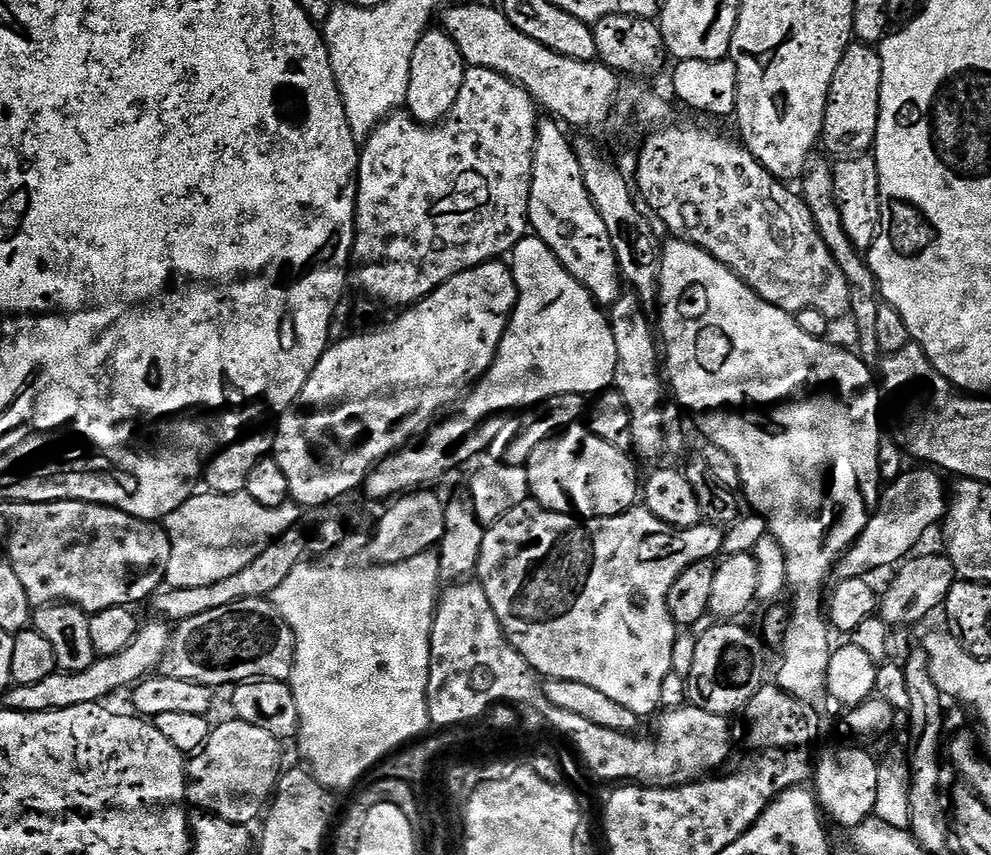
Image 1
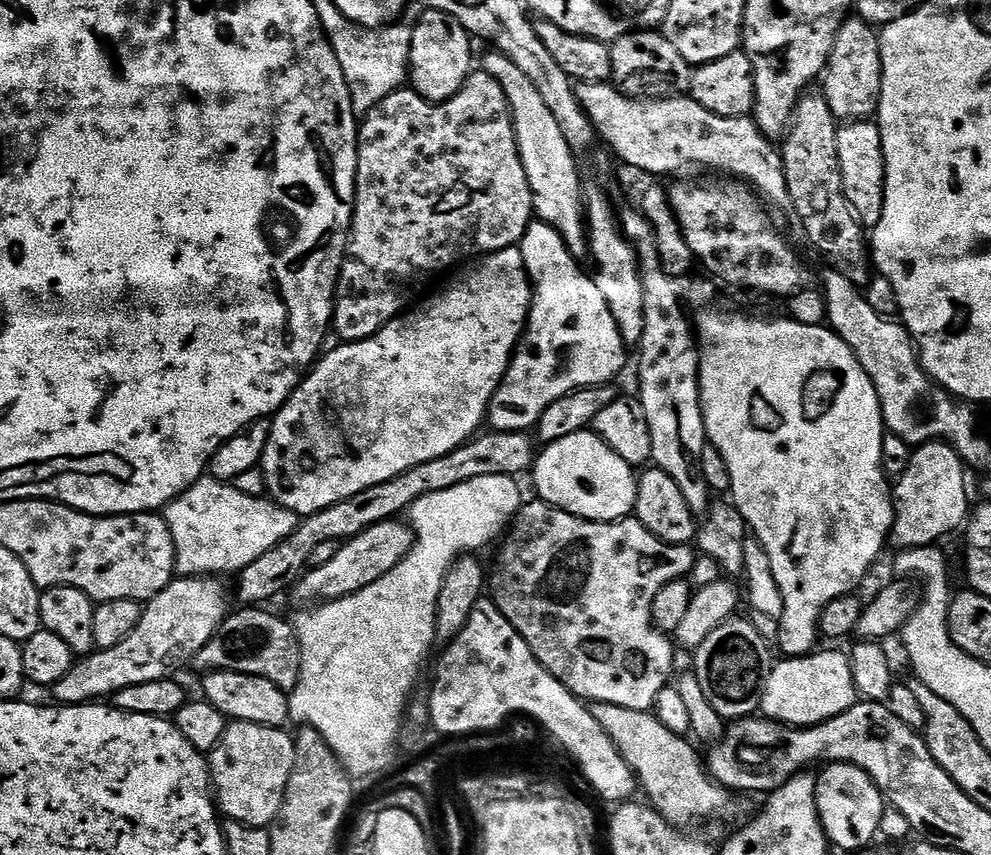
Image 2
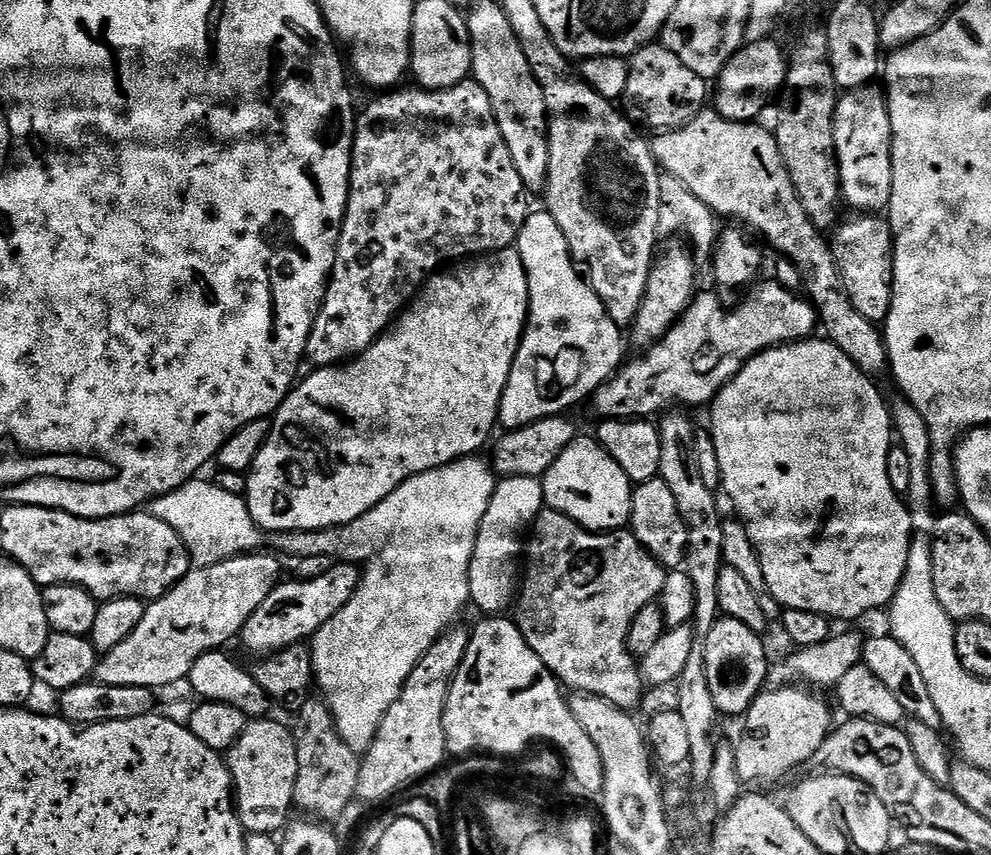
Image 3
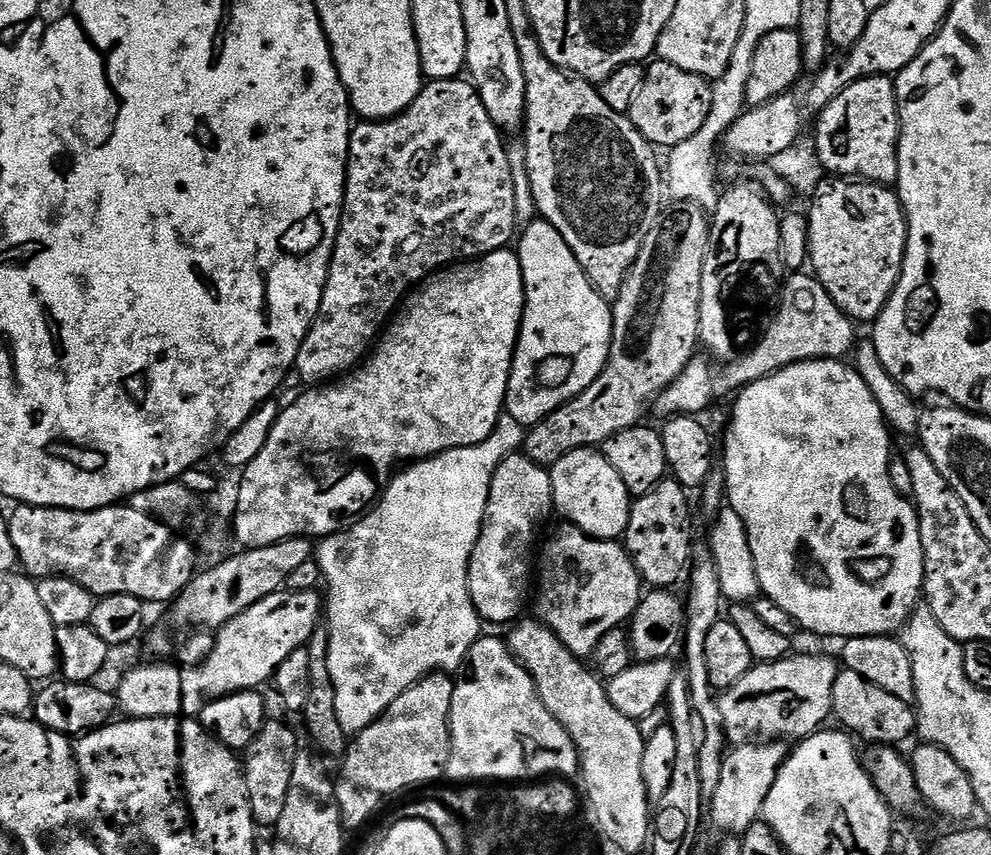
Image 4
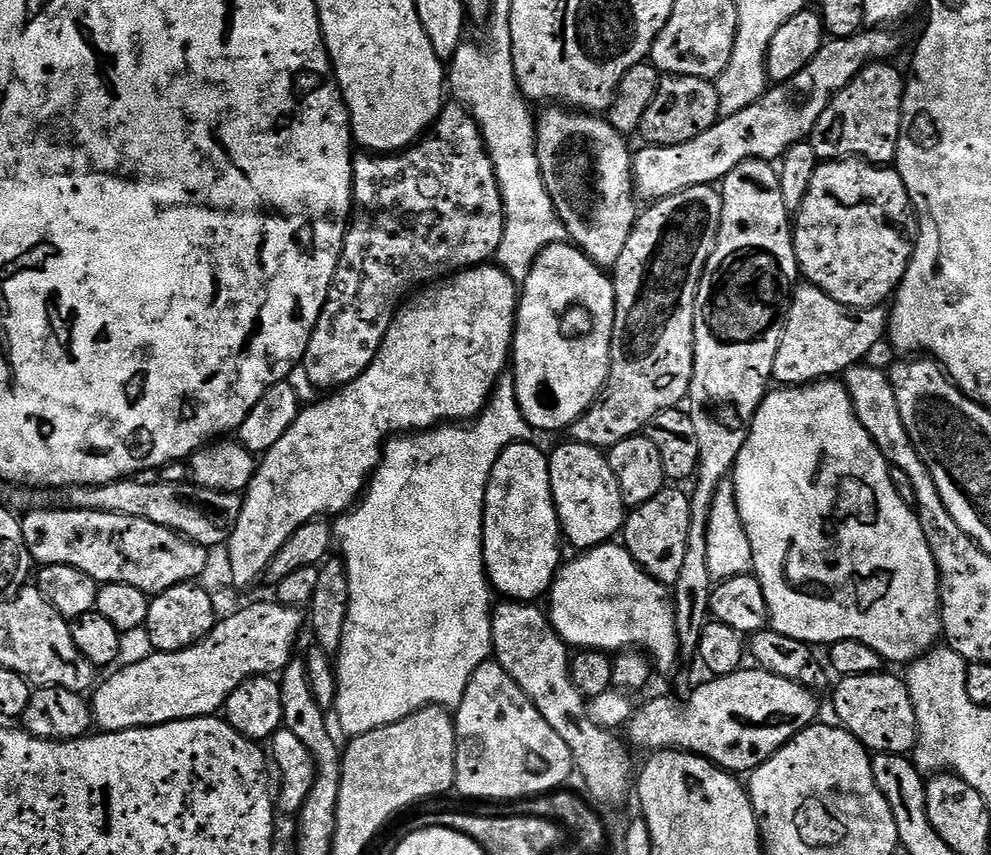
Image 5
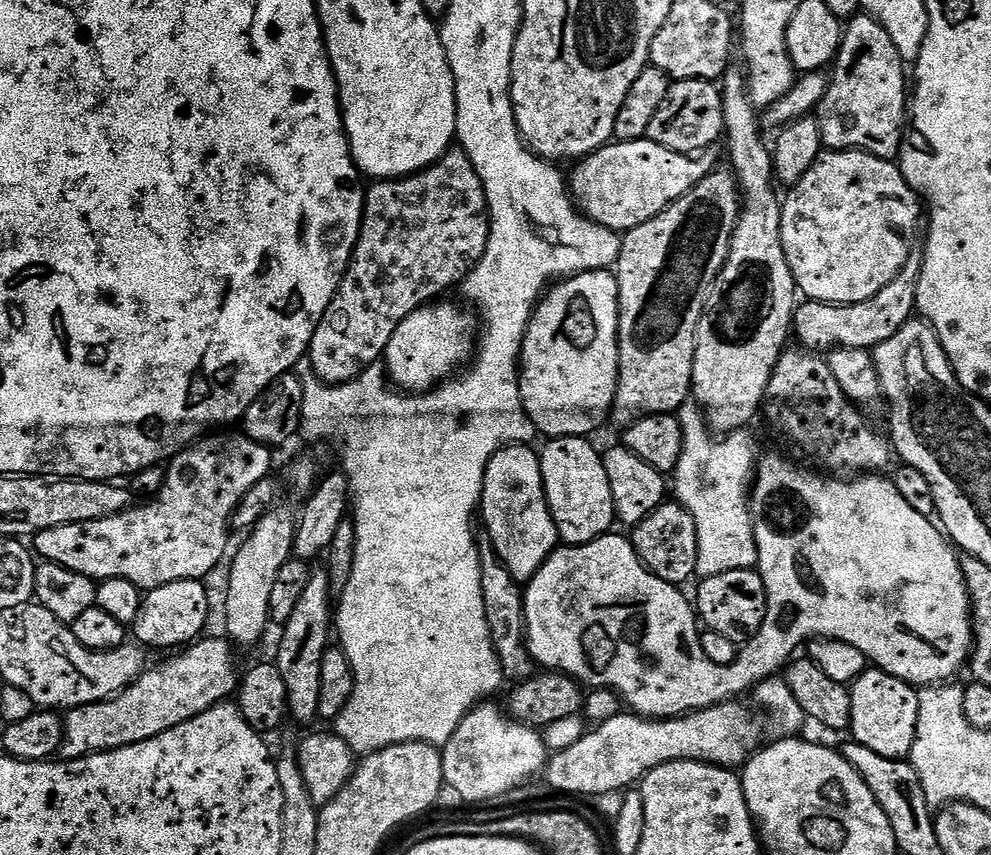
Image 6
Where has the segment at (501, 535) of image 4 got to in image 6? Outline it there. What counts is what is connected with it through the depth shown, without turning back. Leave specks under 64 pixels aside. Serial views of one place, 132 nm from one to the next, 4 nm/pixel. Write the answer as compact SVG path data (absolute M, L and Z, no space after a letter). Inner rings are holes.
M509 444L508 447L503 448L502 451L496 452L494 458L490 458L490 462L486 466L486 474L484 475L484 489L480 495L479 511L484 512L484 528L487 539L491 540L494 550L498 554L498 558L510 570L510 574L517 582L527 582L531 580L532 576L540 569L543 564L548 561L548 557L556 551L558 547L558 533L556 530L556 523L552 517L552 511L548 509L548 500L544 496L544 479L542 478L542 470L540 469L540 458L535 447L526 444Z

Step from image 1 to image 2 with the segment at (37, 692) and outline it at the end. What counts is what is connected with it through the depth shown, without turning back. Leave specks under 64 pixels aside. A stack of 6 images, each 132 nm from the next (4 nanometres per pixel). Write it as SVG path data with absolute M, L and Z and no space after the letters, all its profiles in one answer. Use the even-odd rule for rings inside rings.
M216 578L173 579L166 590L147 601L130 638L122 638L113 648L94 650L73 663L66 678L52 685L50 695L56 699L53 701L60 706L90 704L115 697L117 692L142 682L175 677L183 664L191 665L195 661L198 650L210 642L224 617L229 615L228 596L220 583Z

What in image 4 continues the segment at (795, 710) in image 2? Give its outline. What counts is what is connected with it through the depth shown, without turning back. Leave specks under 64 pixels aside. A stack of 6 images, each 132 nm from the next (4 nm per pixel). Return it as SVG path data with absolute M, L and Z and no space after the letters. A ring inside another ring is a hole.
M779 740L738 744L725 755L722 774L718 777L718 790L714 790L710 798L712 824L720 834L743 837L748 827L761 819L766 794L770 794L776 771L781 768L789 754L789 745Z

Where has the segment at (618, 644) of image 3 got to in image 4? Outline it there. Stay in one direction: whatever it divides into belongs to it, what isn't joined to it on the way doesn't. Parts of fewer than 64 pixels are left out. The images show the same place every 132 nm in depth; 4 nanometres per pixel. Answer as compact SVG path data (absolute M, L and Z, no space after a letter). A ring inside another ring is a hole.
M579 530L567 531L558 533L545 546L540 560L538 556L538 583L534 588L537 612L535 615L540 623L546 625L574 655L588 658L598 646L602 634L627 625L631 621L636 607L640 604L642 581L640 572L634 566L632 556L623 543L615 540L596 540Z

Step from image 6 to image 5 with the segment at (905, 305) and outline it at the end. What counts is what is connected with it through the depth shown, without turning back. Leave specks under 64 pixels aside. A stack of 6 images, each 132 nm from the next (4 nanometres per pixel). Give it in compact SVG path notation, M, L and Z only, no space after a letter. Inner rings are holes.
M804 282L793 291L784 317L778 358L772 380L780 386L803 386L839 377L847 368L867 361L879 340L885 339L889 313L883 307L847 308L830 294Z

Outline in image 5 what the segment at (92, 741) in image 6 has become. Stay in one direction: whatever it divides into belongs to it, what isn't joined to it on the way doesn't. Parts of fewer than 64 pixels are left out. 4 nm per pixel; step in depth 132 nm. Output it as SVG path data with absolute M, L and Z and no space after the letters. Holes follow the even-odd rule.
M269 602L269 604L252 604L249 608L244 608L241 612L236 612L233 616L226 617L225 620L223 617L203 640L199 640L196 644L191 644L189 648L183 648L177 652L153 651L151 653L152 656L146 657L145 660L134 661L129 668L117 667L115 669L117 672L114 673L104 685L101 683L99 687L95 689L95 692L97 691L96 697L91 697L90 707L92 709L92 720L94 721L95 727L97 724L97 726L100 727L97 729L99 729L101 733L121 732L122 730L130 730L131 728L153 728L156 724L169 724L175 720L189 720L195 716L210 716L219 713L221 709L223 709L225 702L227 702L229 694L242 682L246 682L254 676L279 674L284 671L284 667L294 658L295 652L292 651L296 648L296 639L300 636L300 627L303 626L304 628L305 624L305 617L295 608L287 608L275 602Z

